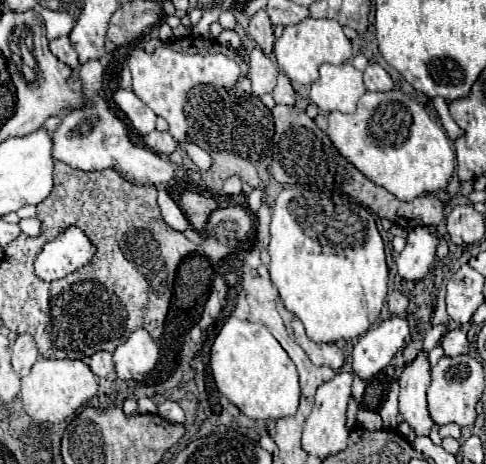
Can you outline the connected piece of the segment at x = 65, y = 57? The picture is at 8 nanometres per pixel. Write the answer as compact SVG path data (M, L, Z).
M59 37L59 39L53 39L53 41L49 43L49 49L51 49L51 53L53 53L59 61L63 61L65 65L69 65L71 69L79 69L79 63L77 63L77 53L75 53L75 49L71 47L69 37Z

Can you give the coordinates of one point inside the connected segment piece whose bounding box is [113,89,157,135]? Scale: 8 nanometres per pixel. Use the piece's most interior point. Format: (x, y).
(141, 116)

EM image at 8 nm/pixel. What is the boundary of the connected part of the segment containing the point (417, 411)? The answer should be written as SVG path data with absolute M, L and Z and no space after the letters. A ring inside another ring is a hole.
M419 351L399 375L399 413L411 425L415 435L429 435L433 427L425 399L425 391L431 383L431 365L427 357L425 351Z

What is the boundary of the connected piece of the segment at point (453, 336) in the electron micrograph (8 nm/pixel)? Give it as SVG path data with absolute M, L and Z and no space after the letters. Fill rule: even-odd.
M459 327L447 331L441 339L441 345L445 349L445 355L447 357L457 357L457 355L463 355L469 351L469 343L467 343L467 333Z

